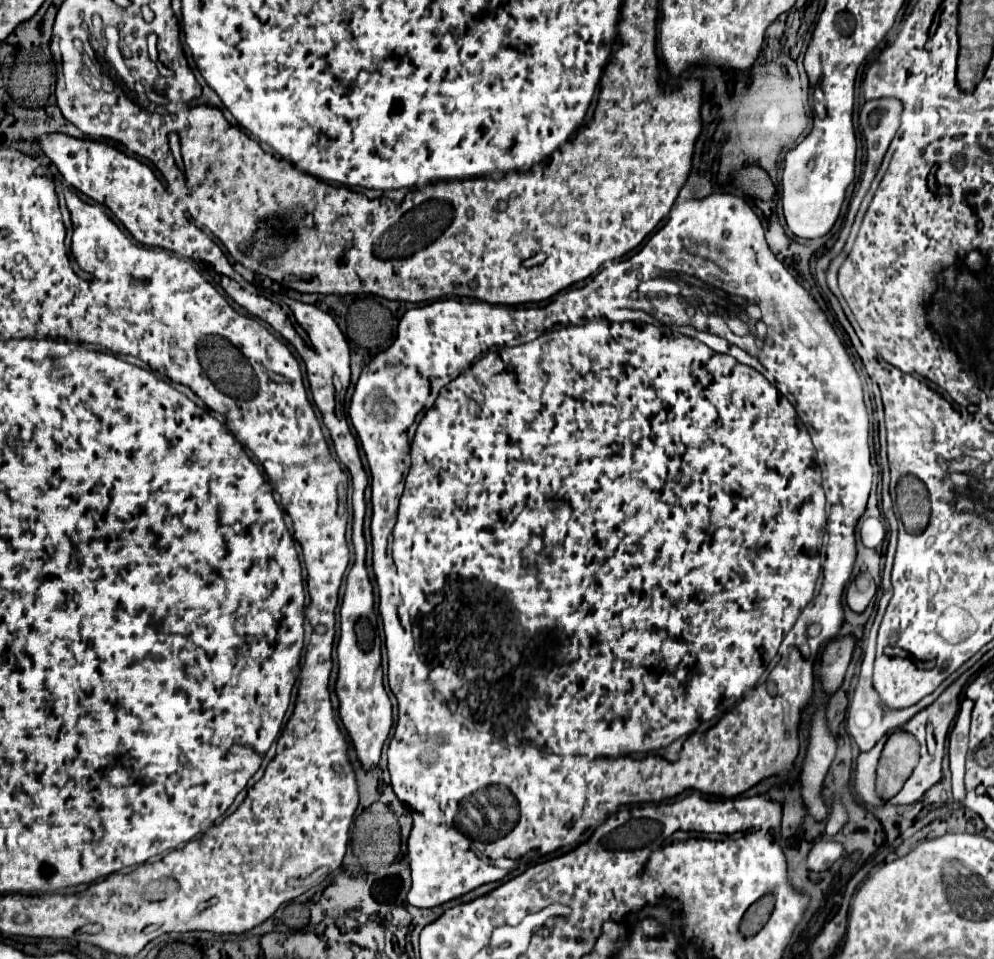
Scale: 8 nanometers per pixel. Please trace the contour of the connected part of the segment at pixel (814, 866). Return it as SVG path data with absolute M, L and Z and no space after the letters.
M821 840L817 842L809 856L807 856L807 870L811 872L823 872L831 868L831 864L843 854L843 844L833 842L833 840Z

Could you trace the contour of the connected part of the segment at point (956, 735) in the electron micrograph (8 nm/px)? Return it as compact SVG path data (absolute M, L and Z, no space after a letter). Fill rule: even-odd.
M963 700L959 716L955 720L955 726L949 734L949 760L951 760L951 774L953 774L953 798L963 800L965 796L965 754L967 754L967 742L969 742L969 722L971 722L971 710L973 700Z

